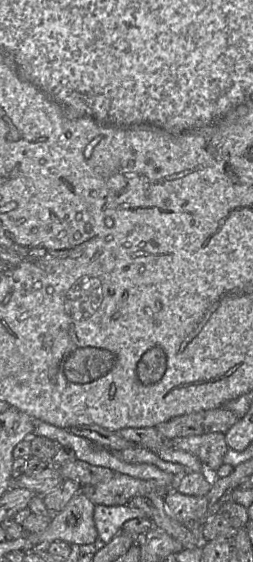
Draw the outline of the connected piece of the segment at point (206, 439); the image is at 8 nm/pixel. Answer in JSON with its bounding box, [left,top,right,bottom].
[171,432,229,478]

